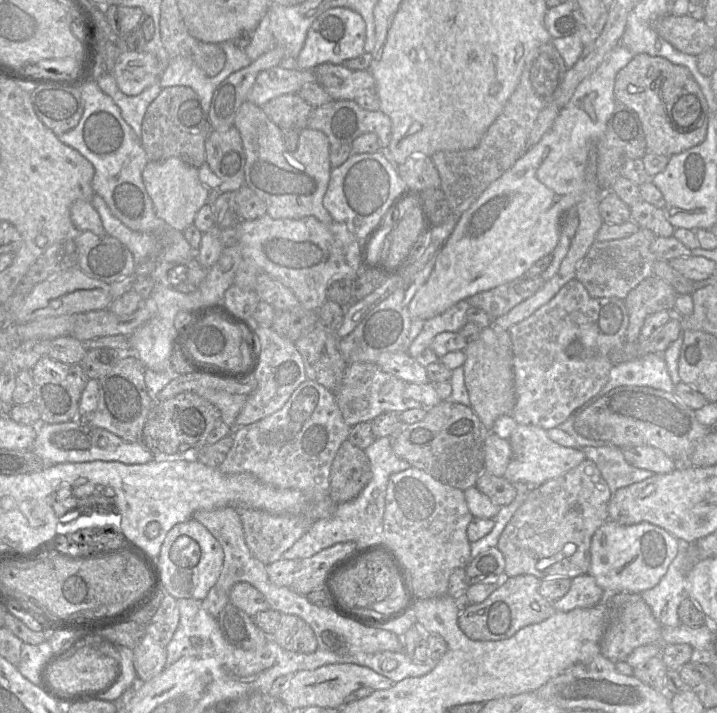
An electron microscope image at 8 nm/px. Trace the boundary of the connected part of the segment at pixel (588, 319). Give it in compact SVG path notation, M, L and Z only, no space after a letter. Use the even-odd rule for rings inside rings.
M576 278L567 282L548 303L538 308L531 316L515 325L512 325L507 330L512 343L512 371L516 394L516 404L511 416L517 424L534 425L541 427L544 430L558 427L561 423L566 421L575 409L599 393L603 386L608 382L609 373L614 366L610 360L610 352L614 347L621 346L625 342L627 327L628 313L623 300L618 298L592 298L583 284ZM573 340L579 340L584 345L584 350L580 354L579 358L573 358L566 354L566 348Z

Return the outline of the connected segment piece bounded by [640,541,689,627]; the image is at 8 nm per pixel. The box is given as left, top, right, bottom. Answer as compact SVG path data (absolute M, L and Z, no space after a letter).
M679 541L679 551L671 562L667 572L659 583L640 593L642 599L649 605L653 615L664 626L677 627L681 625L678 617L678 607L685 596L684 557L687 551L686 541Z

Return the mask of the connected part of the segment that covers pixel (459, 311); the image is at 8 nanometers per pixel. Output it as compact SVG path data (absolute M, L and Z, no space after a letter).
M460 300L445 312L425 321L421 331L409 346L408 353L416 357L430 346L433 338L441 332L458 332L466 323L466 312L470 305Z

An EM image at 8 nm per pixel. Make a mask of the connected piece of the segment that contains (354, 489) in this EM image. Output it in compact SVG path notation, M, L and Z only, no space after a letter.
M348 439L339 447L331 468L329 495L335 505L358 497L372 478L369 458Z

